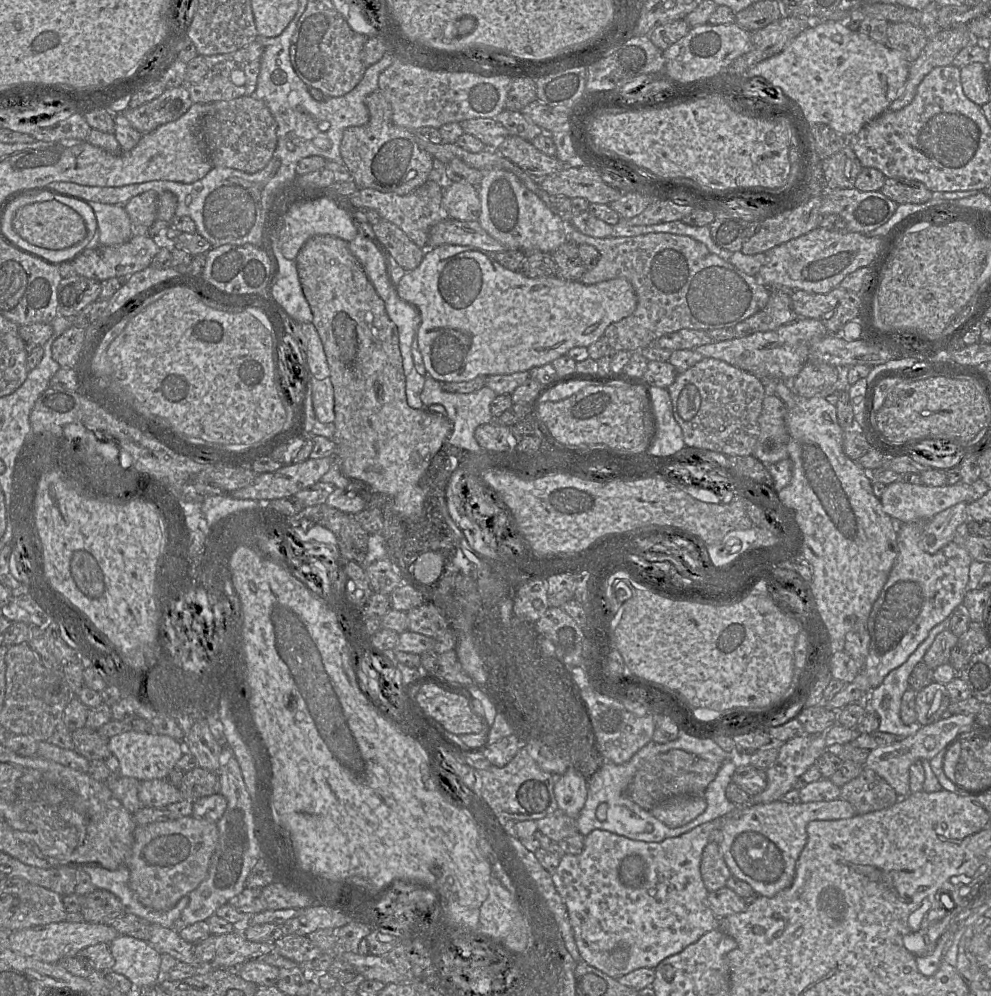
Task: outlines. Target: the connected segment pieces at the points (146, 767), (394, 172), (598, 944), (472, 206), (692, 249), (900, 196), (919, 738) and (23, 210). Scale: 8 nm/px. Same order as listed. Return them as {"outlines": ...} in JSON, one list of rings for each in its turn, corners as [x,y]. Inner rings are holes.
{"outlines":[[[[127,731],[111,737],[108,740],[108,747],[110,753],[120,763],[119,772],[123,776],[136,778],[141,782],[166,779],[184,754],[183,744],[170,736],[136,731]]],[[[380,90],[365,98],[369,121],[363,126],[348,127],[343,132],[340,154],[352,181],[359,189],[374,189],[403,196],[429,179],[433,157],[421,149],[416,134],[392,121],[392,108]]],[[[718,817],[661,842],[637,841],[595,829],[585,836],[580,854],[564,854],[552,873],[552,880],[566,904],[583,961],[618,979],[639,968],[655,969],[664,959],[682,952],[705,933],[718,928],[719,918],[708,905],[709,891],[703,882],[700,864],[711,831],[721,829],[722,825],[723,817]]],[[[451,182],[443,189],[442,204],[455,220],[478,221],[481,213],[478,187],[468,183]]],[[[563,216],[563,218],[568,223],[568,239],[577,245],[594,246],[600,253],[597,265],[587,270],[579,281],[591,285],[610,279],[624,278],[632,285],[637,296],[635,311],[620,321],[610,324],[604,332],[604,337],[614,350],[641,351],[661,336],[680,329],[710,331],[734,327],[764,308],[769,300],[770,288],[764,285],[757,276],[745,274],[728,261],[710,252],[703,243],[689,236],[649,233],[633,237],[595,238],[573,227],[569,216]]],[[[886,178],[880,191],[897,204],[922,204],[932,197],[932,191],[922,182],[906,178]]],[[[951,714],[938,721],[921,726],[914,734],[902,738],[890,745],[871,750],[864,768],[875,771],[895,790],[899,797],[905,797],[910,791],[909,768],[916,760],[931,760],[937,753],[955,741],[963,732],[970,733],[975,724],[975,715]]],[[[57,200],[36,202],[21,207],[16,211],[12,225],[17,234],[30,244],[50,250],[69,248],[81,242],[87,235],[83,218]]]]}

